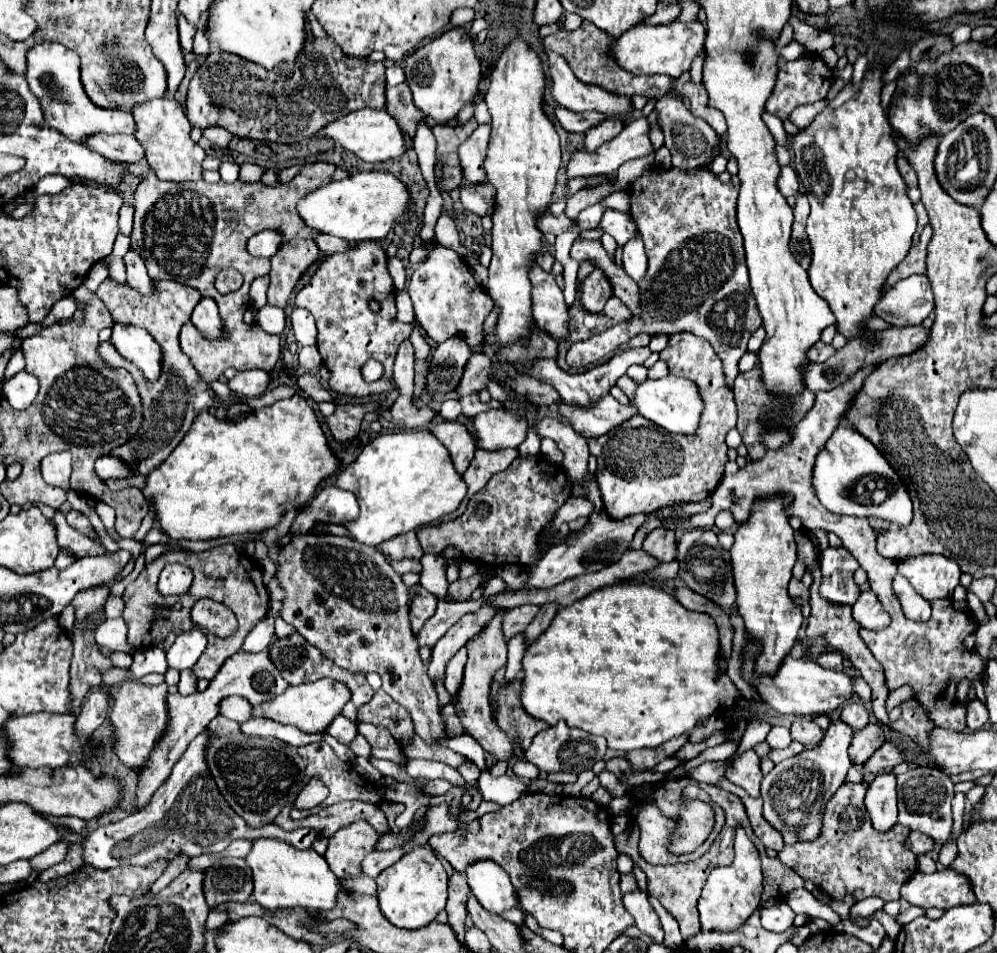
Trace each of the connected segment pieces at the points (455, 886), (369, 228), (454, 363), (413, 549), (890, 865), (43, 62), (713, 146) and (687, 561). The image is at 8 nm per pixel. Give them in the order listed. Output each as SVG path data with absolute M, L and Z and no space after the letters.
M454 871L448 879L448 887L450 887L450 895L448 895L448 903L446 903L446 911L448 911L448 923L452 925L452 929L464 937L464 921L466 921L466 901L472 895L470 885L466 881L466 875L460 871Z
M370 171L352 173L344 181L332 181L326 187L312 191L298 203L298 213L310 227L358 243L384 239L388 231L392 231L396 225L408 227L410 203L410 193L396 175L384 171Z
M450 337L444 343L438 343L430 357L428 369L428 391L434 393L450 393L456 389L464 365L470 357L470 347L462 337Z
M410 531L406 535L398 535L388 539L384 545L380 545L382 553L394 561L394 559L406 559L406 557L416 557L420 559L424 552L420 547L415 531Z
M844 783L828 801L824 811L824 827L816 841L804 841L796 847L784 847L778 853L778 859L784 861L784 865L792 867L802 879L812 881L820 891L828 893L832 899L842 901L846 895L852 895L856 901L862 901L866 897L880 897L884 901L896 901L900 899L900 887L918 871L916 853L906 847L906 839L910 835L908 827L894 825L890 831L876 831L872 827L870 815L864 805L868 783Z
M44 41L41 44L35 44L30 48L28 55L28 71L26 79L28 85L32 87L32 93L38 95L48 125L54 129L60 129L60 133L68 135L68 139L82 143L86 135L92 135L96 131L108 131L108 133L134 133L136 131L136 121L130 111L122 109L100 109L94 105L80 83L80 61L74 51L68 47L56 42Z
M670 89L664 97L658 99L656 103L656 109L660 111L660 127L664 131L664 137L666 137L666 147L670 149L672 153L672 165L680 171L684 169L694 169L694 167L702 167L704 163L708 163L714 155L720 153L720 143L722 143L722 137L704 121L704 119L698 119L690 113L688 105L682 101L682 95L674 89Z
M692 529L686 531L684 537L678 541L678 561L680 573L678 577L694 591L714 599L726 613L736 607L736 589L732 581L732 567L730 567L730 553L718 547L716 533L710 529Z

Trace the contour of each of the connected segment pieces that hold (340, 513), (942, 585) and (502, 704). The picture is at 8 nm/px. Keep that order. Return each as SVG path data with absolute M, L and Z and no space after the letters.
M326 485L310 503L304 507L290 527L290 539L310 533L316 521L322 523L346 523L360 515L360 505L352 491L340 489L336 485Z
M918 555L898 561L898 573L926 599L948 599L960 583L960 567L944 555Z
M518 675L508 687L504 687L504 683L502 683L502 689L498 695L498 713L494 717L496 717L496 723L504 729L504 733L508 737L514 735L518 739L518 743L522 745L522 749L528 749L534 735L538 731L546 729L548 723L530 717L524 711L524 707L520 707L520 693L522 693L520 681L522 681L522 677Z

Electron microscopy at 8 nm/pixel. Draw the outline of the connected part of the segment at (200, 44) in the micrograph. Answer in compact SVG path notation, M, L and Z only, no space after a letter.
M200 23L196 27L196 35L194 35L194 53L196 55L206 55L206 53L210 53L210 49L210 41L206 37L206 27L204 27L204 23Z

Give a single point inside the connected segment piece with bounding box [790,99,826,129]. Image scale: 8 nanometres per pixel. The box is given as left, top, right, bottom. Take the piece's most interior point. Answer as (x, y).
(802, 116)

